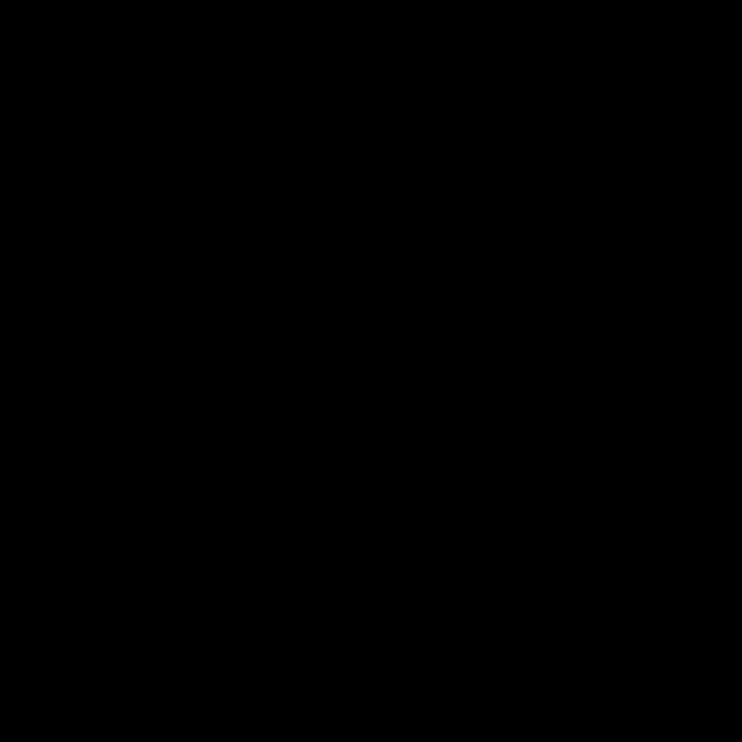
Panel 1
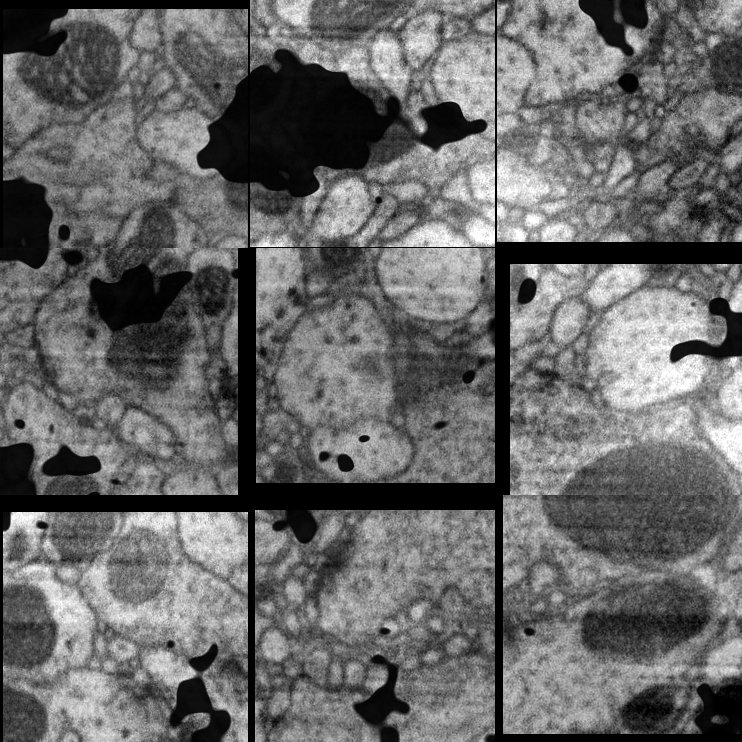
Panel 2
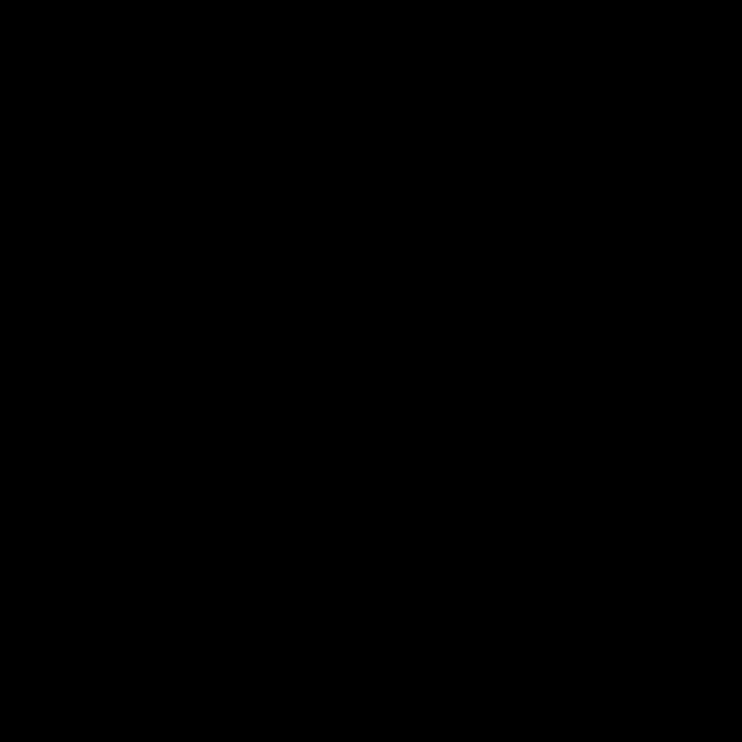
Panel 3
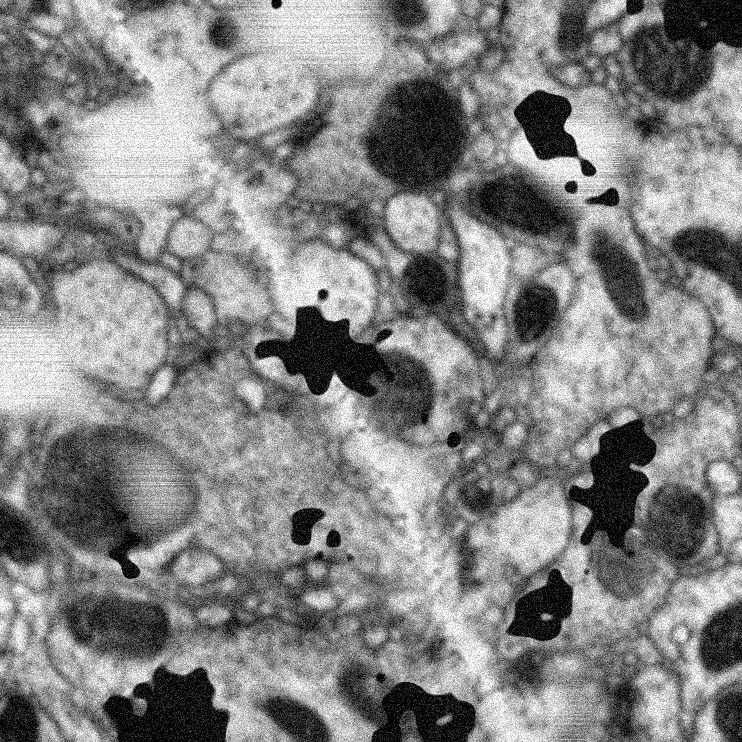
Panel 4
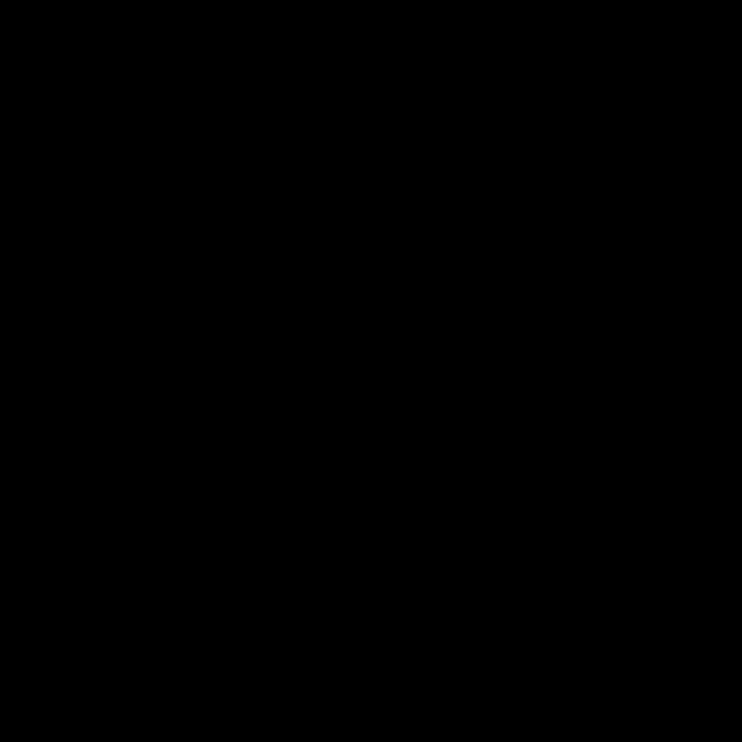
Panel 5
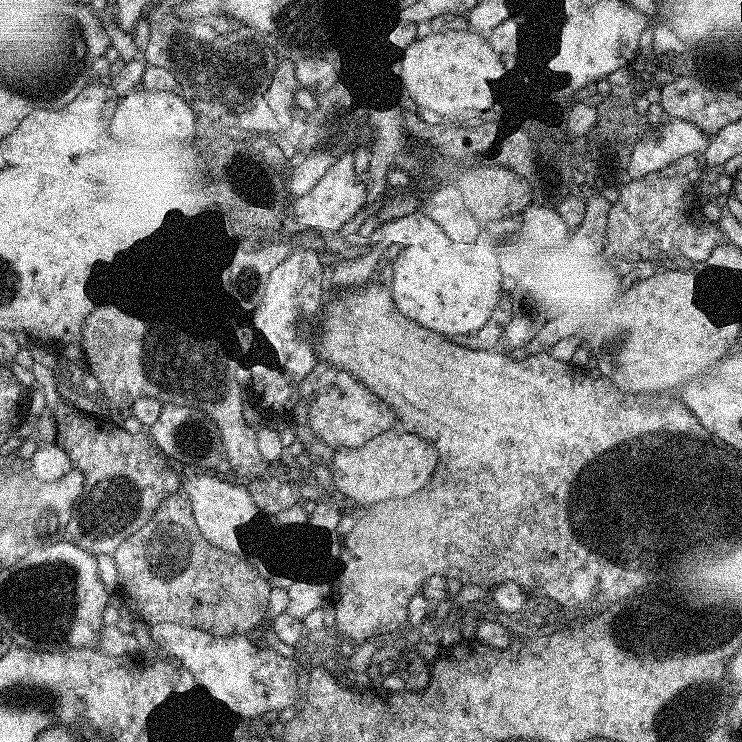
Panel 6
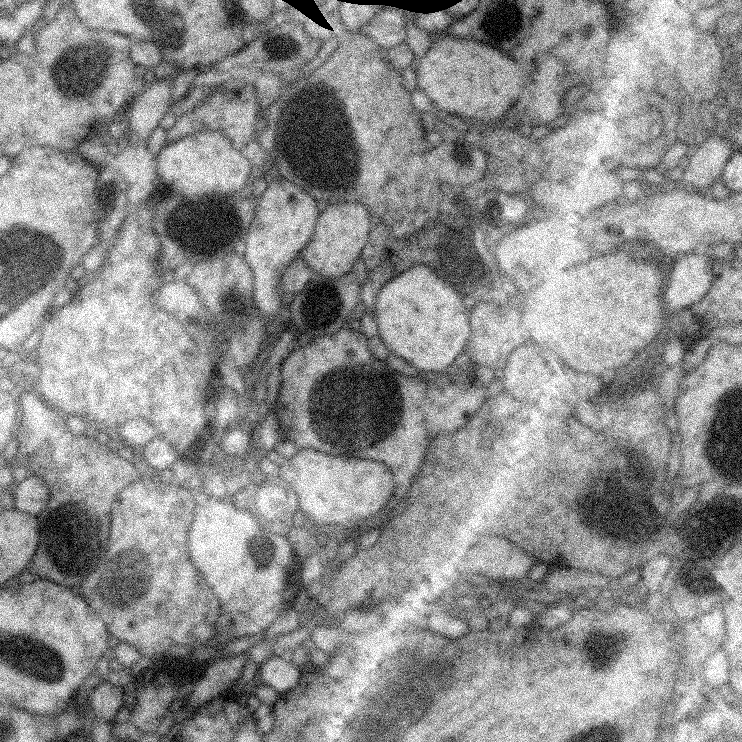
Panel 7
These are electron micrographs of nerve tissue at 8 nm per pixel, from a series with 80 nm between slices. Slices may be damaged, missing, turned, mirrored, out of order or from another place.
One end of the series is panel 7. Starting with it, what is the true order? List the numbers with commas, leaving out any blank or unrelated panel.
7, 4, 2, 6

